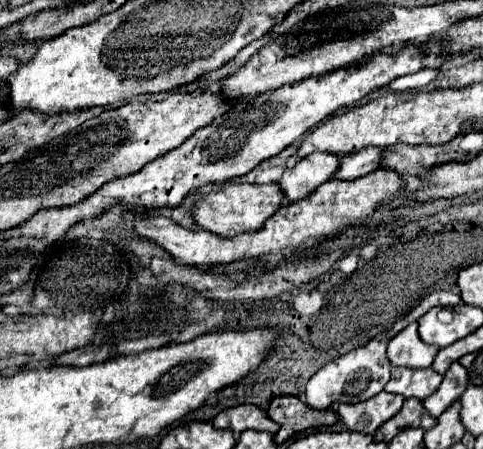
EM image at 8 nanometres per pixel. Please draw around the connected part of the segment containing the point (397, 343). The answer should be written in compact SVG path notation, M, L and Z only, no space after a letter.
M410 323L406 329L402 329L398 335L390 339L386 353L392 365L416 369L418 365L432 365L438 347L422 343L422 339L418 337L418 325Z

